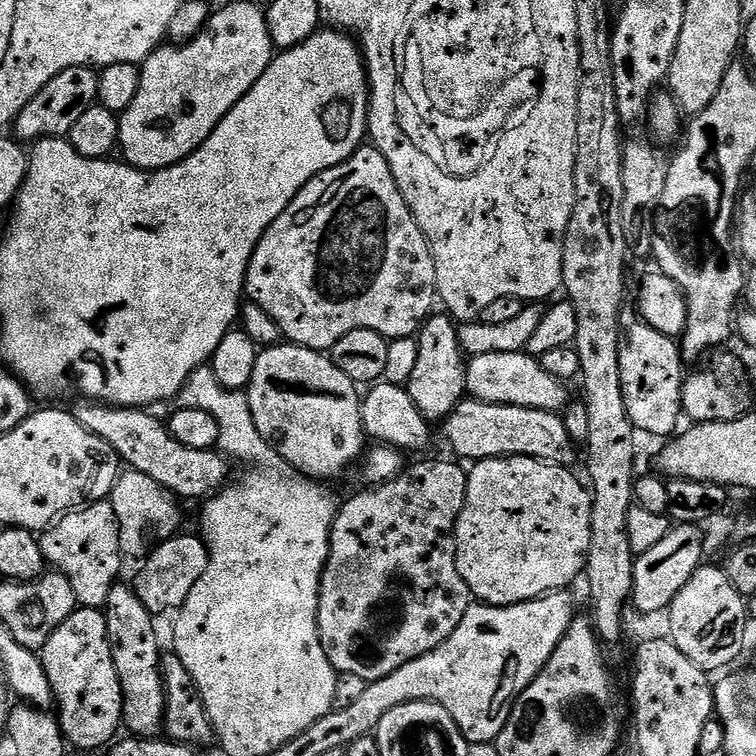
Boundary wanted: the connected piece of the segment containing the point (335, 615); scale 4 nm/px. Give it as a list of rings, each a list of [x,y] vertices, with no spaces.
[[[424,460],[421,464],[409,463],[403,472],[399,472],[393,480],[385,484],[360,490],[357,496],[352,496],[343,505],[339,505],[336,517],[332,519],[332,533],[330,534],[330,546],[328,547],[328,563],[324,565],[324,573],[320,579],[320,601],[318,602],[318,630],[320,631],[320,645],[326,654],[326,658],[336,669],[337,673],[358,674],[358,678],[367,680],[381,680],[386,674],[394,674],[406,662],[414,662],[422,654],[434,650],[462,622],[470,603],[470,593],[466,582],[458,574],[456,569],[456,554],[454,551],[454,533],[456,519],[466,498],[466,486],[468,485],[468,472],[460,469],[458,465],[451,464],[448,460]]]

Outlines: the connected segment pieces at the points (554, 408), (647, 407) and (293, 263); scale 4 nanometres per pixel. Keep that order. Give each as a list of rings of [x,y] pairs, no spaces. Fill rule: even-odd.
[[[527,351],[471,357],[464,369],[464,387],[471,399],[481,400],[484,404],[509,404],[559,413],[570,403],[569,385],[546,374],[539,359],[528,355]]]
[[[632,310],[621,311],[620,327],[618,370],[626,414],[637,433],[671,437],[677,431],[676,423],[682,420],[680,389],[686,375],[685,369],[680,369],[682,357],[677,341],[666,334],[658,334],[658,330],[641,320]]]
[[[375,146],[357,148],[353,156],[346,158],[346,162],[325,172],[319,172],[310,182],[306,182],[306,186],[298,190],[298,194],[288,203],[286,210],[278,214],[276,221],[269,226],[264,237],[258,242],[244,275],[244,291],[251,303],[257,304],[270,318],[274,318],[274,322],[280,327],[281,337],[287,343],[297,344],[315,352],[327,353],[334,346],[334,342],[338,342],[342,334],[350,334],[350,330],[374,330],[389,341],[401,340],[407,336],[415,337],[419,333],[421,323],[427,320],[433,311],[432,300],[434,304],[437,299],[434,258],[430,254],[428,240],[406,206],[394,182],[394,174],[390,174],[390,166],[379,148]]]

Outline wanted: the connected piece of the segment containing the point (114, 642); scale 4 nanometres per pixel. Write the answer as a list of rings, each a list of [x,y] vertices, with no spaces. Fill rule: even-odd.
[[[124,582],[112,586],[106,607],[106,630],[110,638],[110,654],[114,654],[114,670],[118,670],[118,682],[122,686],[122,721],[136,738],[156,738],[164,727],[164,690],[160,675],[160,640],[156,637],[156,628],[152,625],[153,613],[136,596],[131,587]]]

